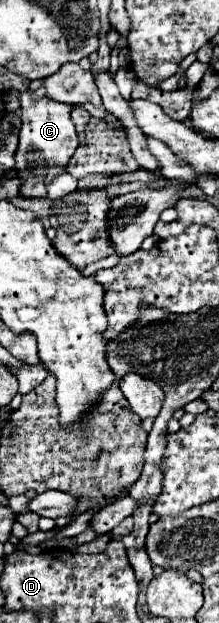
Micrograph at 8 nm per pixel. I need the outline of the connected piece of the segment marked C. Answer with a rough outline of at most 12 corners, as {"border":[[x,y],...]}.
{"border":[[20,93],[20,197],[46,199],[78,147],[72,107]]}

